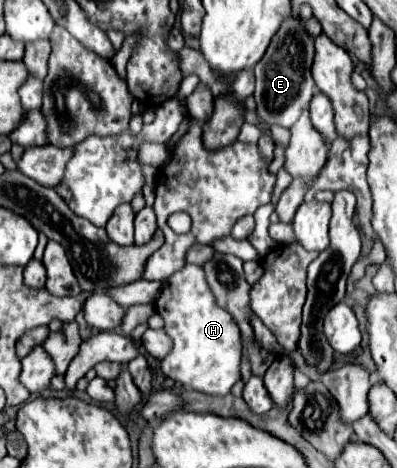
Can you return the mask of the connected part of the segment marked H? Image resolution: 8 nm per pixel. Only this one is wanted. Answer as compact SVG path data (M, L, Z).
M186 265L182 271L166 279L156 309L166 323L164 331L174 341L174 349L166 359L162 359L164 375L208 395L230 393L232 385L240 379L240 329L232 315L218 307L202 267Z

